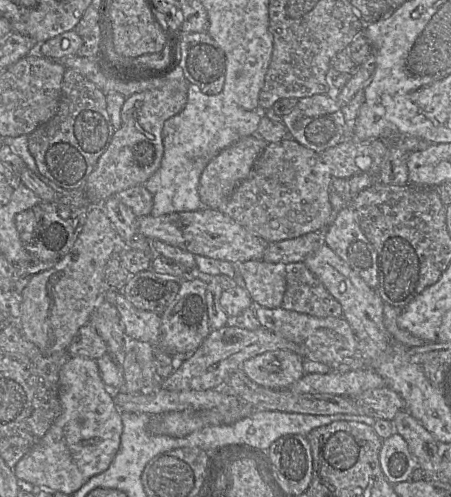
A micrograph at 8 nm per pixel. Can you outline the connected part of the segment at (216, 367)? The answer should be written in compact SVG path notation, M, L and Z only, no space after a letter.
M226 325L218 330L212 330L193 353L177 361L175 371L162 381L162 389L168 391L220 389L233 372L241 370L246 360L274 350L289 350L305 357L304 347L286 340L264 327L247 330L236 325Z

